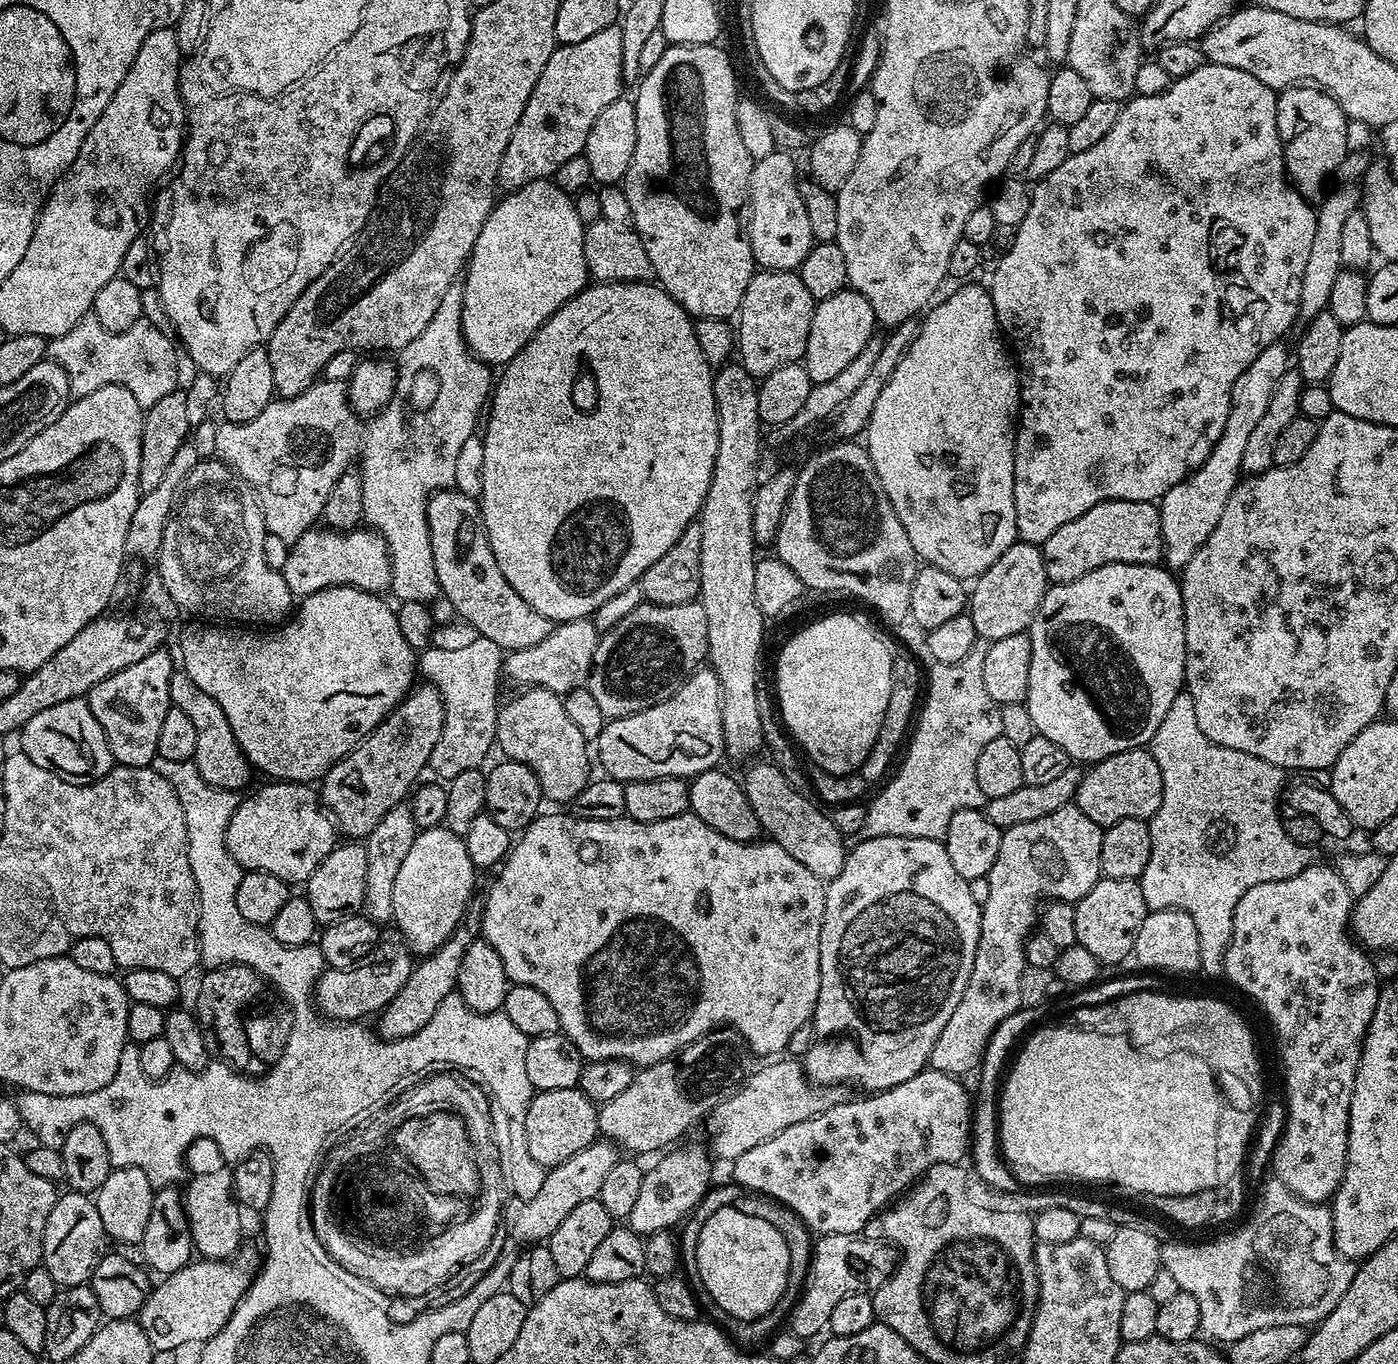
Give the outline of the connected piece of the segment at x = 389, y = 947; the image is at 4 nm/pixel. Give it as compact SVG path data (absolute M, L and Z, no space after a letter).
M385 939L367 960L355 968L328 968L316 981L314 1003L329 1020L360 1022L364 1016L375 1017L406 986L414 967L414 956L403 939Z

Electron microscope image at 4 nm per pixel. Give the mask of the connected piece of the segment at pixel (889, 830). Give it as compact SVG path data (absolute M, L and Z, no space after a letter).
M978 638L974 642L974 650L970 650L962 662L933 663L929 672L927 669L926 695L906 751L899 761L900 769L892 781L889 779L883 785L885 788L873 798L872 804L867 805L868 813L862 830L844 837L845 849L851 850L870 838L883 836L943 841L954 814L968 809L983 809L986 797L978 787L978 754L982 754L982 746L986 746L986 742L1002 736L1000 705L990 698L982 682L988 645L989 641Z

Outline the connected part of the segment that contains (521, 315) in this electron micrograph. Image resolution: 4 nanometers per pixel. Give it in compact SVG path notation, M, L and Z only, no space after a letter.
M551 179L535 180L509 191L505 200L497 199L492 213L474 242L472 256L462 276L462 330L468 349L489 366L509 364L530 342L533 334L545 324L563 304L570 302L590 283L584 253L585 225L574 210L574 199Z

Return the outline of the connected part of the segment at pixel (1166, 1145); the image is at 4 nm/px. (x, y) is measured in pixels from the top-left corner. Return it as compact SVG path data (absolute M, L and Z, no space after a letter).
M1047 1026L1040 1027L1019 1045L998 1092L1000 1149L1009 1165L1029 1168L1040 1176L1105 1180L1146 1195L1184 1196L1212 1184L1212 1172L1216 1172L1212 1161L1216 1092L1212 1092L1208 1068L1200 1060L1192 1060L1192 1056L1144 1060L1124 1040L1112 1040L1112 1036L1052 1032Z

